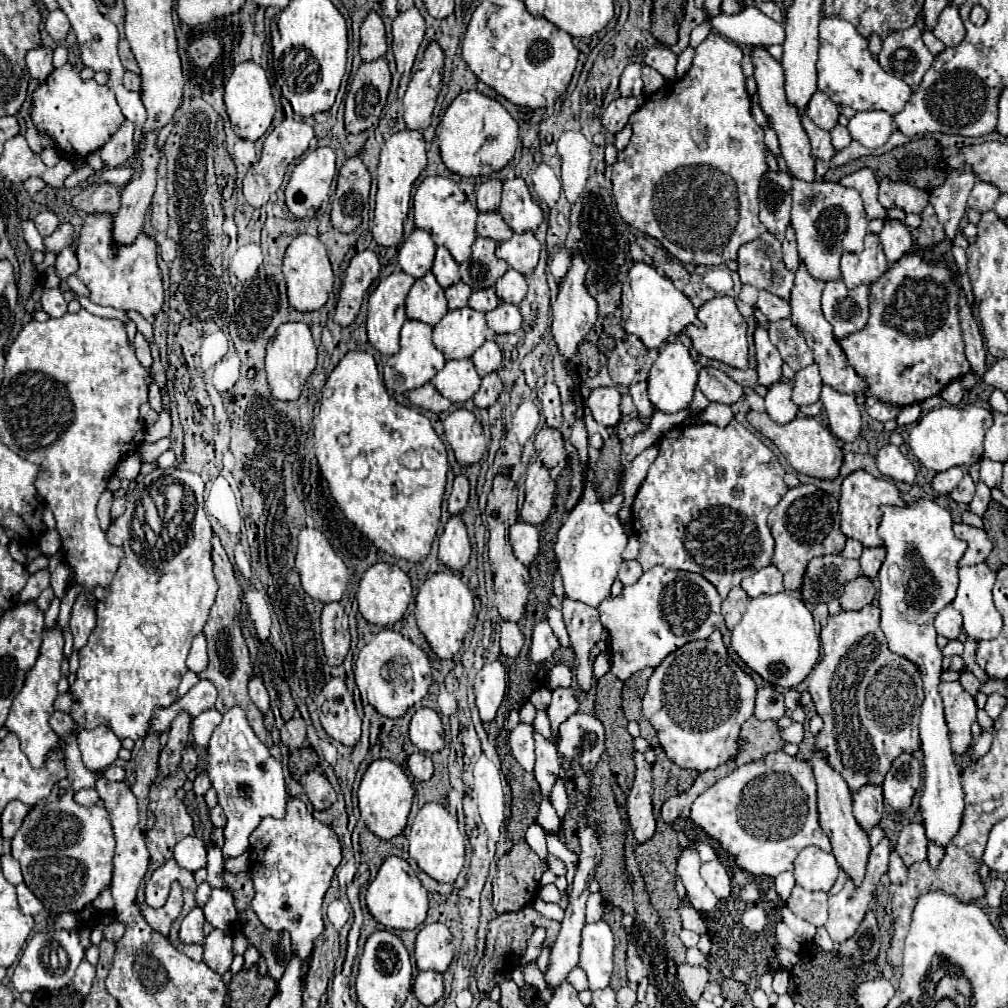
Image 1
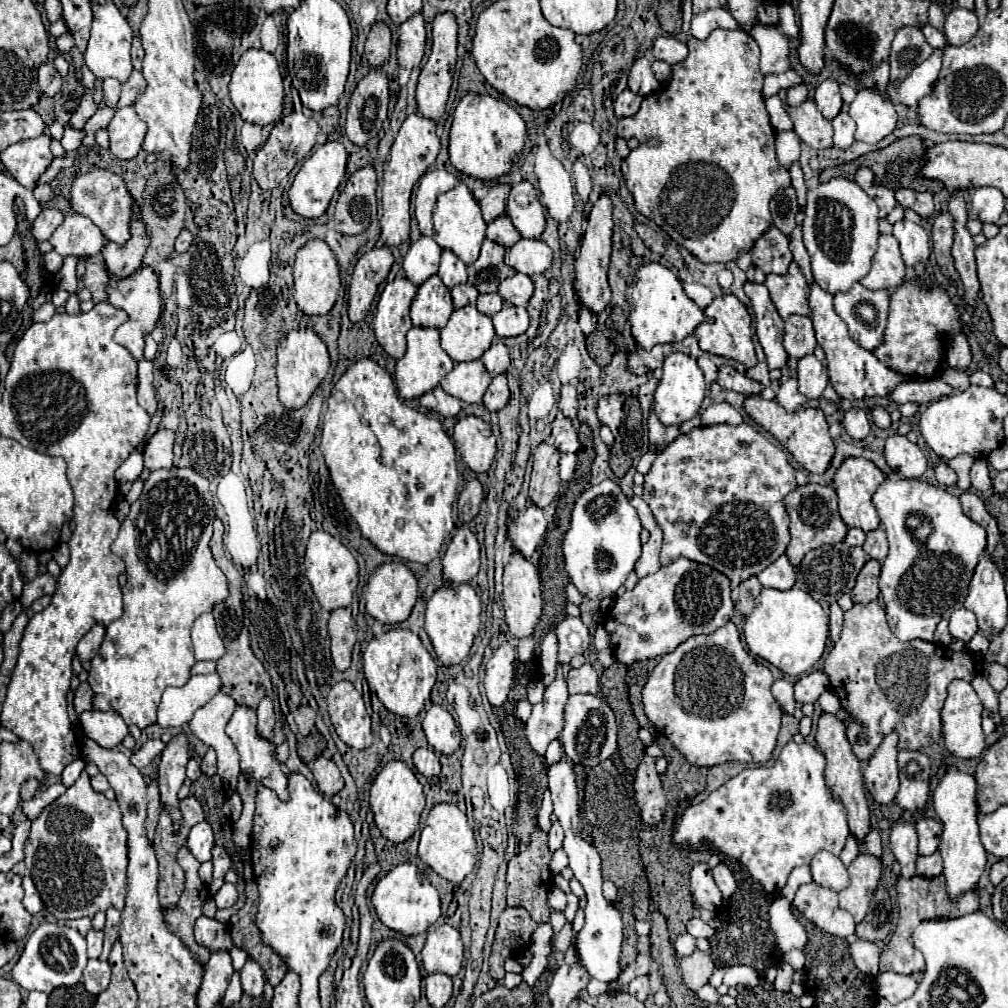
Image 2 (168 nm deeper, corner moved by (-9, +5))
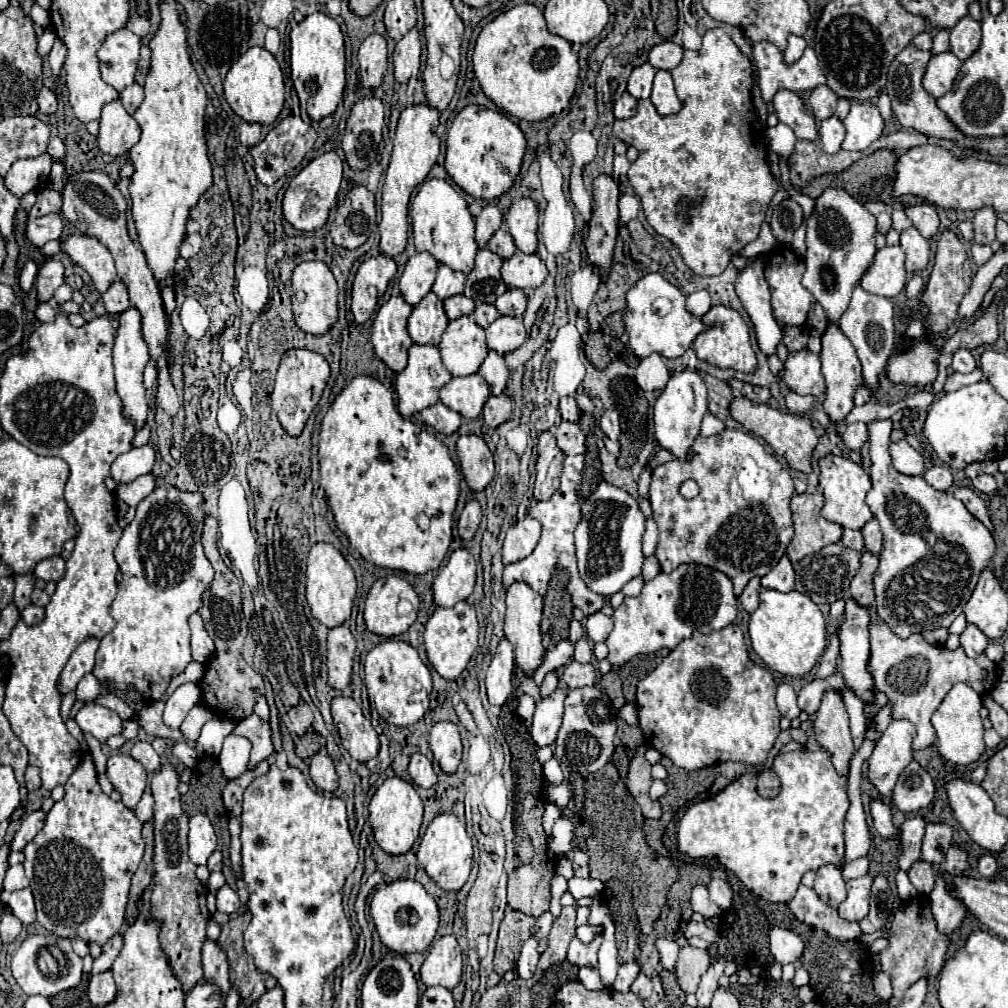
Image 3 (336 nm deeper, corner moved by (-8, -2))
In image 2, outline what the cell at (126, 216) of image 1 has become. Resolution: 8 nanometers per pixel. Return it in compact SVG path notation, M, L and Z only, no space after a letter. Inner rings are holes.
M137 212L131 214L129 232L131 232L131 238L129 238L129 242L125 242L125 246L107 242L105 250L103 250L105 266L117 278L131 276L141 266L141 260L149 248L151 236L147 232L147 224L137 216Z

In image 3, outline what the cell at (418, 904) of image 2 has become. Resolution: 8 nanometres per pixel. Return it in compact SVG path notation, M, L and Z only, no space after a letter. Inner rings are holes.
M400 879L380 887L370 901L370 915L382 943L394 953L422 953L430 947L438 931L438 907L436 901L424 891L424 887L410 879Z

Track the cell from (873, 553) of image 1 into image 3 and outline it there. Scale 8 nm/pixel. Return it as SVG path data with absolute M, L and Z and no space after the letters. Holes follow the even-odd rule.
M872 519L862 527L862 535L864 535L864 545L870 553L880 553L882 551L882 533L878 527L878 521Z

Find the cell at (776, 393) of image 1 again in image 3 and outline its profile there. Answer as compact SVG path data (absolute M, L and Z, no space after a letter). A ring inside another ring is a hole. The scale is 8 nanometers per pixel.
M790 391L790 393L784 397L784 401L786 401L786 407L788 407L790 413L800 415L800 413L806 413L806 411L812 407L814 397L812 397L812 395L798 395L798 393Z

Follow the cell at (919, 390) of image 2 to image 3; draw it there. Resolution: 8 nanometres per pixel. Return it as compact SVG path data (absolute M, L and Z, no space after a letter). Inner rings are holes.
M976 369L976 371L972 371L972 373L968 373L968 375L962 375L962 373L952 373L952 375L948 375L948 379L946 379L944 391L946 391L946 393L948 393L948 391L956 391L956 389L960 389L960 387L964 387L964 385L974 383L974 381L984 380L987 379L984 375L982 375L982 371L980 371L980 369Z

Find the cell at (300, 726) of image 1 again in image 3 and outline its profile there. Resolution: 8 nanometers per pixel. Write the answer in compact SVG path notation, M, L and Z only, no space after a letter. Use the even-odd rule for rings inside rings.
M300 703L300 705L292 707L282 720L291 734L301 737L306 733L306 729L312 725L312 711L306 703Z

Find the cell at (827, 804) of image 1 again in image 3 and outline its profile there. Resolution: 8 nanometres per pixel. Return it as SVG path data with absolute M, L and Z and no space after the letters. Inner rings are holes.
M828 689L822 697L822 705L814 721L816 741L832 753L832 763L840 775L848 775L850 759L854 755L852 737L848 729L848 713L842 701L842 693Z

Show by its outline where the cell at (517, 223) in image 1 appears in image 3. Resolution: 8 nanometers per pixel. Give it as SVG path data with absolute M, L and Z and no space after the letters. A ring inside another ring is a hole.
M522 197L512 203L506 213L506 223L516 247L522 253L534 253L538 245L536 237L536 223L538 223L538 207L532 199Z

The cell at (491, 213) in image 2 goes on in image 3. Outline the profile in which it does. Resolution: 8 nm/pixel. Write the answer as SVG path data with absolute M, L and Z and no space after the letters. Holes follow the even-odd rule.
M494 205L484 207L480 217L476 217L476 243L478 243L478 247L486 247L488 239L498 231L500 225L502 225L500 209Z

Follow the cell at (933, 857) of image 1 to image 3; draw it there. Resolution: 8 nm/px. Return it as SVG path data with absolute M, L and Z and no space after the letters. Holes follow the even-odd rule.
M922 859L912 865L912 869L908 871L908 877L910 877L912 885L924 895L928 895L934 889L934 877L936 877L934 865L930 865L930 863L922 861Z

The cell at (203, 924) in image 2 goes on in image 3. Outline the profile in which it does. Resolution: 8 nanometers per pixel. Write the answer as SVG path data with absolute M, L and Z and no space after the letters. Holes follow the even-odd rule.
M206 939L202 947L202 963L204 963L204 979L208 983L214 983L222 997L228 995L230 991L230 981L228 981L228 961L224 951L218 947L216 941Z

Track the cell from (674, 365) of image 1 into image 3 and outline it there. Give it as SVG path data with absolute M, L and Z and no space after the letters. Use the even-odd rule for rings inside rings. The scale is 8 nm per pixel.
M694 371L674 373L654 405L656 443L662 449L670 451L676 459L688 459L692 455L692 443L700 435L700 423L706 411L708 411L708 401L706 401L706 385L702 377Z

